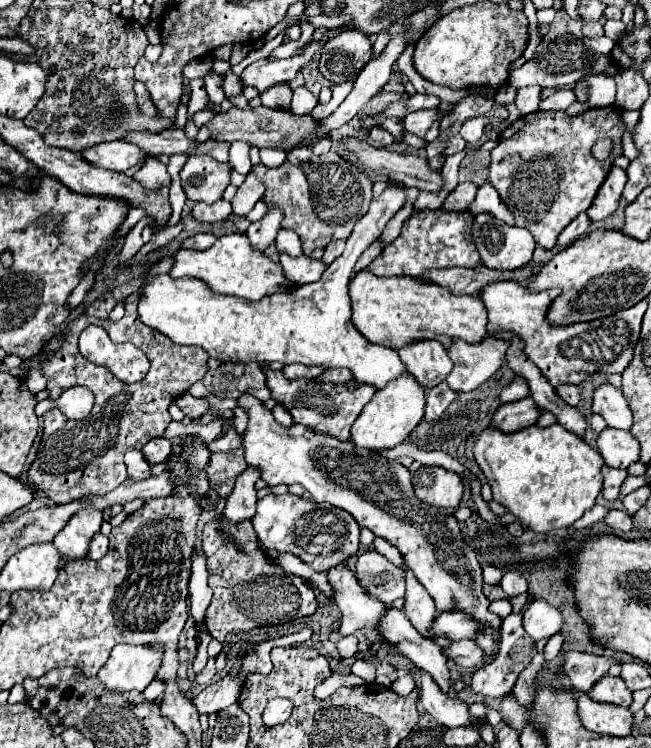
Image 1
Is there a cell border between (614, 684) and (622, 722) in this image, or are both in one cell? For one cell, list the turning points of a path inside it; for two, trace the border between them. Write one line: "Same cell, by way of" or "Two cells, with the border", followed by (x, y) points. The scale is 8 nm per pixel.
Two cells, with the border (588, 693), (595, 701), (607, 702), (608, 704), (615, 704), (623, 707), (628, 707)

